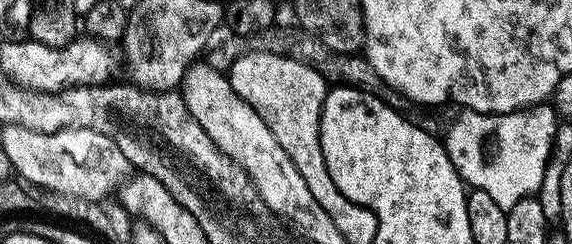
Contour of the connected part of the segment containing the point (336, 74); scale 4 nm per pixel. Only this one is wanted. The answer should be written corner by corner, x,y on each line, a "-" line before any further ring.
276,24
267,29
262,29
259,33
250,35
228,35
227,39
221,41
215,48
213,46
208,51
207,63
211,67
225,72
241,56
248,55
250,51
271,52
273,55
283,55
286,58
297,60
299,63
312,67
330,85
357,87
360,90
369,91
372,94
385,98
395,109
403,108
405,104
403,95
397,93
395,89
388,88
388,85
374,71
373,66
369,64
364,55
333,52
331,48
321,43
321,40
317,40
308,30
297,24
290,25
282,26
282,24

